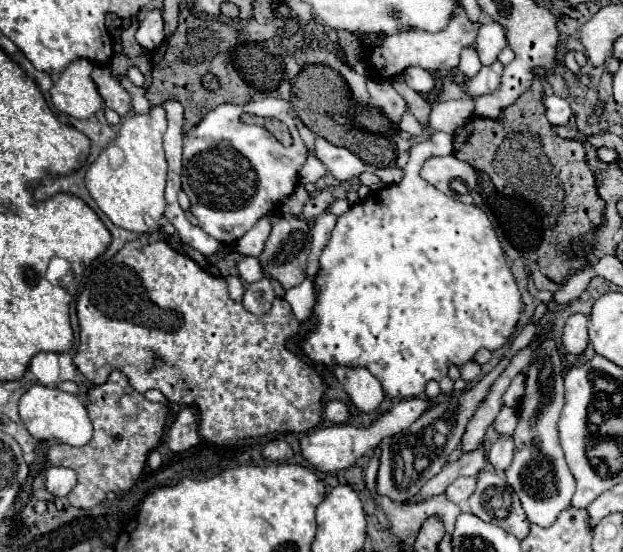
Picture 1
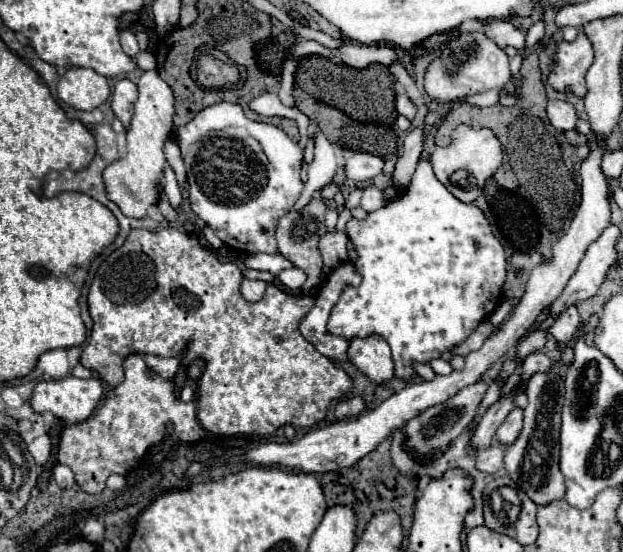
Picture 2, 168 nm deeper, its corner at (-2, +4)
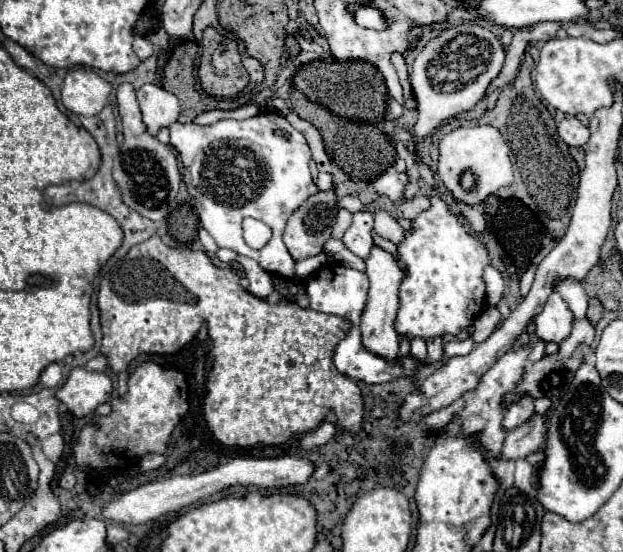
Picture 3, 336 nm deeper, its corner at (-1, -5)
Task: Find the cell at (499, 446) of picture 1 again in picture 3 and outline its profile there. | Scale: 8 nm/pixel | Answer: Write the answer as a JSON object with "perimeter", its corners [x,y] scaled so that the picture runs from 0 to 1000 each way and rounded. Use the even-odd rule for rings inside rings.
{"perimeter":[[[836,716],[830,730],[817,734],[814,752],[811,752],[811,777],[814,777],[814,781],[827,777],[830,770],[843,766],[846,759],[852,759],[852,755],[859,752],[856,726],[859,726],[859,723],[856,723],[856,719],[849,719],[849,716]]]}

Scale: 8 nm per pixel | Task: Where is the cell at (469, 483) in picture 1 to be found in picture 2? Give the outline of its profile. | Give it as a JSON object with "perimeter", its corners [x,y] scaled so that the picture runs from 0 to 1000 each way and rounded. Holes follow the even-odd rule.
{"perimeter":[[[793,801],[783,815],[774,815],[767,819],[764,826],[764,848],[777,859],[793,859],[796,851],[806,848],[806,830],[809,830],[809,819],[812,819],[812,808],[803,808],[799,801]]]}

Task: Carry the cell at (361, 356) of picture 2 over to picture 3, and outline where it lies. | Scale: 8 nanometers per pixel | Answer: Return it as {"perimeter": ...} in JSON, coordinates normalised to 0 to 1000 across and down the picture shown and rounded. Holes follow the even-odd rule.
{"perimeter":[[[599,444],[592,466],[589,466],[589,502],[596,509],[592,520],[592,545],[589,560],[579,578],[579,603],[583,603],[583,625],[586,632],[612,643],[612,647],[637,647],[640,643],[640,607],[634,600],[634,578],[637,578],[637,556],[640,556],[640,516],[647,505],[647,491],[634,466],[612,451],[608,444]]]}

